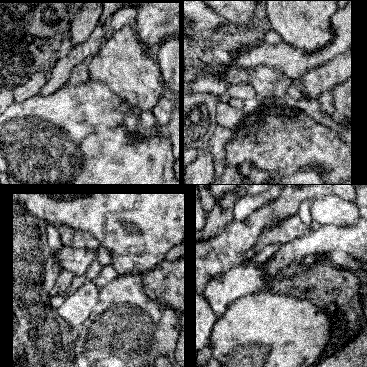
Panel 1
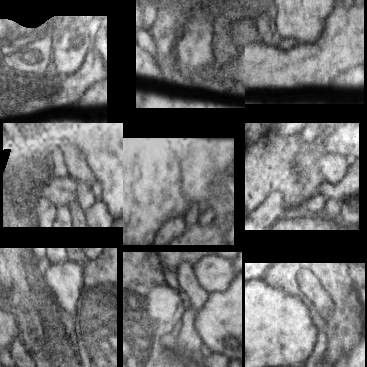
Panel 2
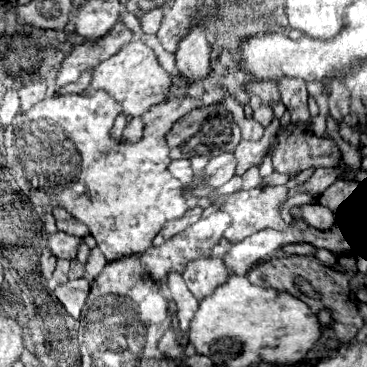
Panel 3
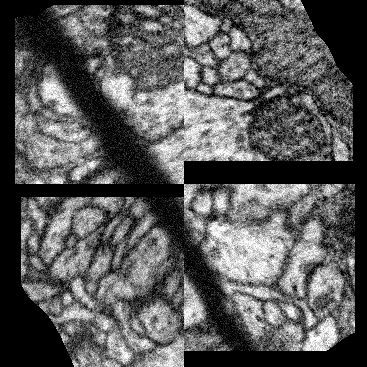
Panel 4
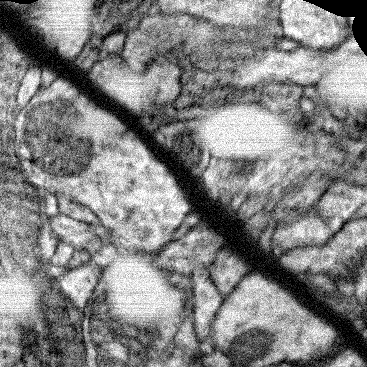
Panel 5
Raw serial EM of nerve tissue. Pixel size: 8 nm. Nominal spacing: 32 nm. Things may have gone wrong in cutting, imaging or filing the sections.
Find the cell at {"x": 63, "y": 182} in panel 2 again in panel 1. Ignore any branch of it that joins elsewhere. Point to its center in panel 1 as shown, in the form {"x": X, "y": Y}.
{"x": 79, "y": 261}

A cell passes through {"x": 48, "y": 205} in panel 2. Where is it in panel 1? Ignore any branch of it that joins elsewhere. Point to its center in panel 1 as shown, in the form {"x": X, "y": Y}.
{"x": 53, "y": 268}

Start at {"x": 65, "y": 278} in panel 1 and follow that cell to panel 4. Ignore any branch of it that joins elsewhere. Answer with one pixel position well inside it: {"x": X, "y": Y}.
{"x": 219, "y": 43}

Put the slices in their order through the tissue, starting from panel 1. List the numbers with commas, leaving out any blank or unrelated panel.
1, 5, 3, 4, 2

